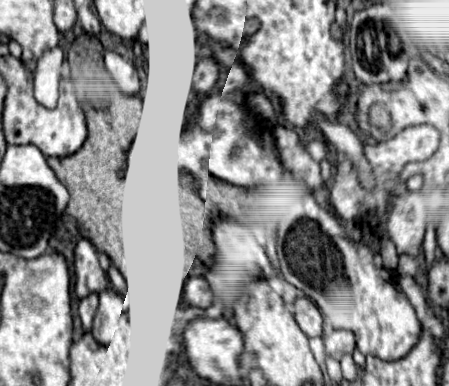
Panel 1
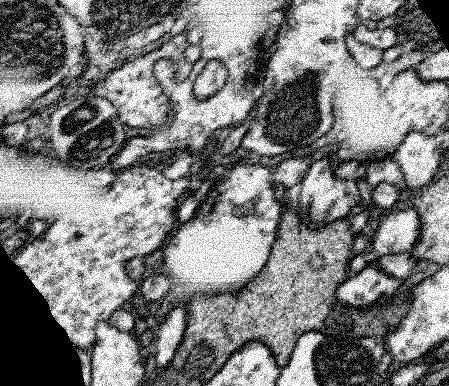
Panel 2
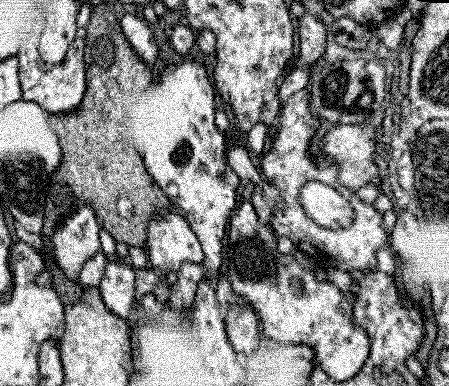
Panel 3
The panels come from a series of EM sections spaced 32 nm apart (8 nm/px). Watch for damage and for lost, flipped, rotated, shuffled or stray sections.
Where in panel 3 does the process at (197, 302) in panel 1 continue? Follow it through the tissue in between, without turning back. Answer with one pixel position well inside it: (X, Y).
(153, 306)

